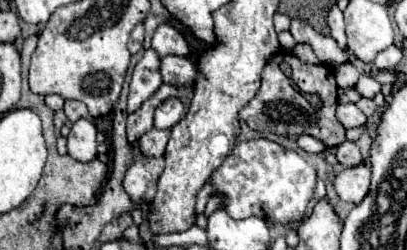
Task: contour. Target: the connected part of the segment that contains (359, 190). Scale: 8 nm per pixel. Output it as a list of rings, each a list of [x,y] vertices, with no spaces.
[[[362,163],[356,167],[342,169],[334,179],[334,189],[340,199],[360,203],[370,187],[370,165]]]

